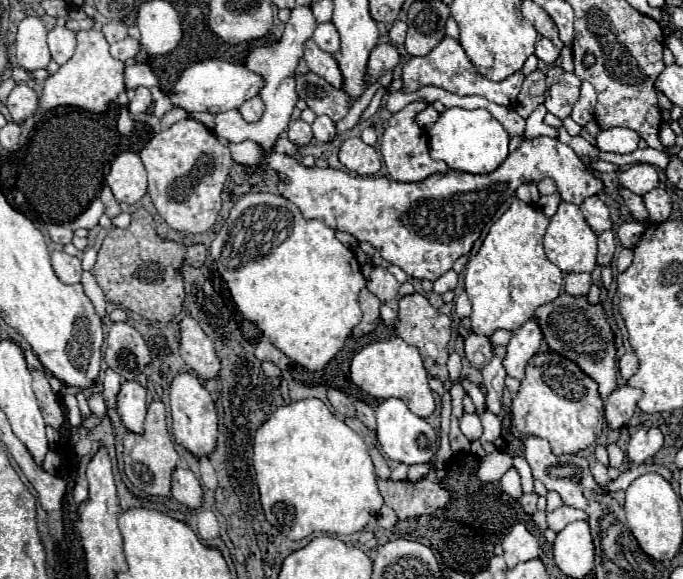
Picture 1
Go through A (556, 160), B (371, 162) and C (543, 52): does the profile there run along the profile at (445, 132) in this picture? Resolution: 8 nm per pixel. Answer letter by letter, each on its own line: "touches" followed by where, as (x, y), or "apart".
A: touches (480, 173)
B: apart
C: apart

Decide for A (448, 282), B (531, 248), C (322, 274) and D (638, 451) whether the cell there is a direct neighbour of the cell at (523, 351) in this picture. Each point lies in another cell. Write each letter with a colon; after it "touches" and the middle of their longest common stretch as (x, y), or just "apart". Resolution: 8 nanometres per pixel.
A: apart
B: touches (521, 324)
C: apart
D: apart

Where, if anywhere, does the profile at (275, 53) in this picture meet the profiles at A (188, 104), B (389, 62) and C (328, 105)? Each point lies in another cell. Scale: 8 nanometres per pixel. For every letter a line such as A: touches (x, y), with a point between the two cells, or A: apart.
A: touches (258, 74)
B: apart
C: touches (295, 85)

